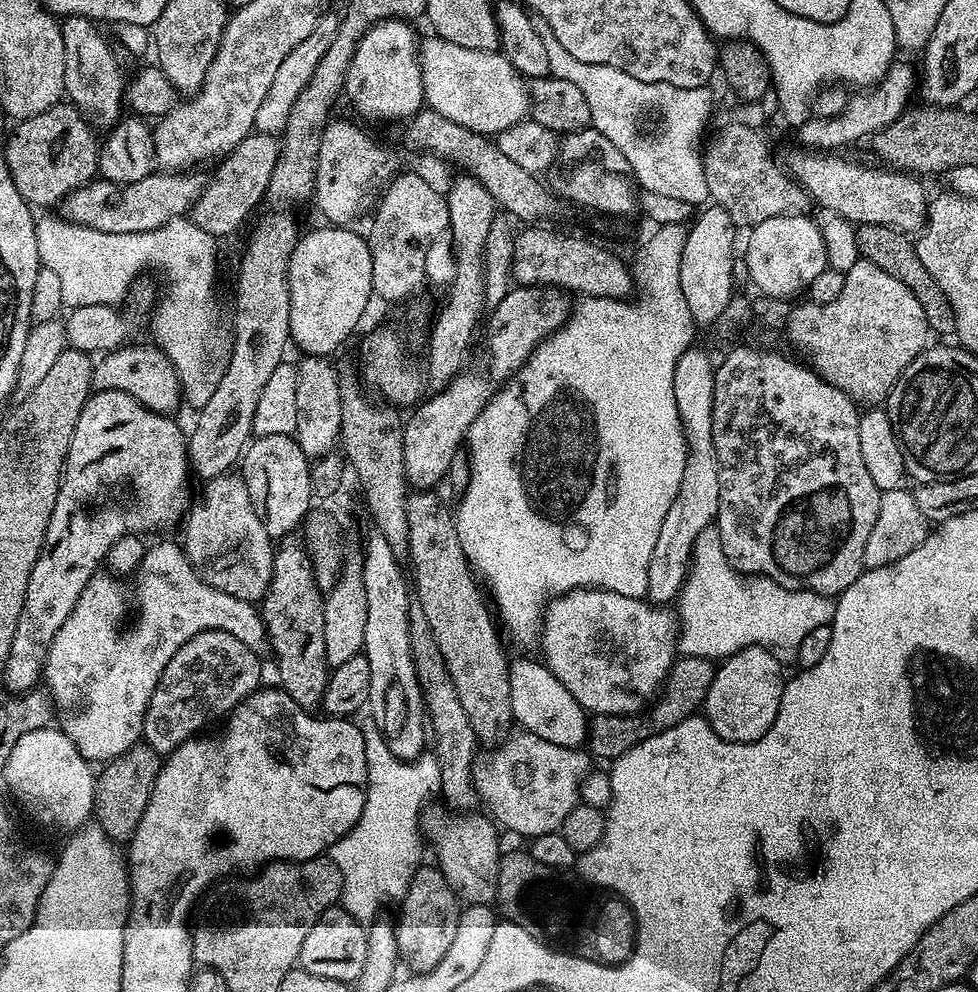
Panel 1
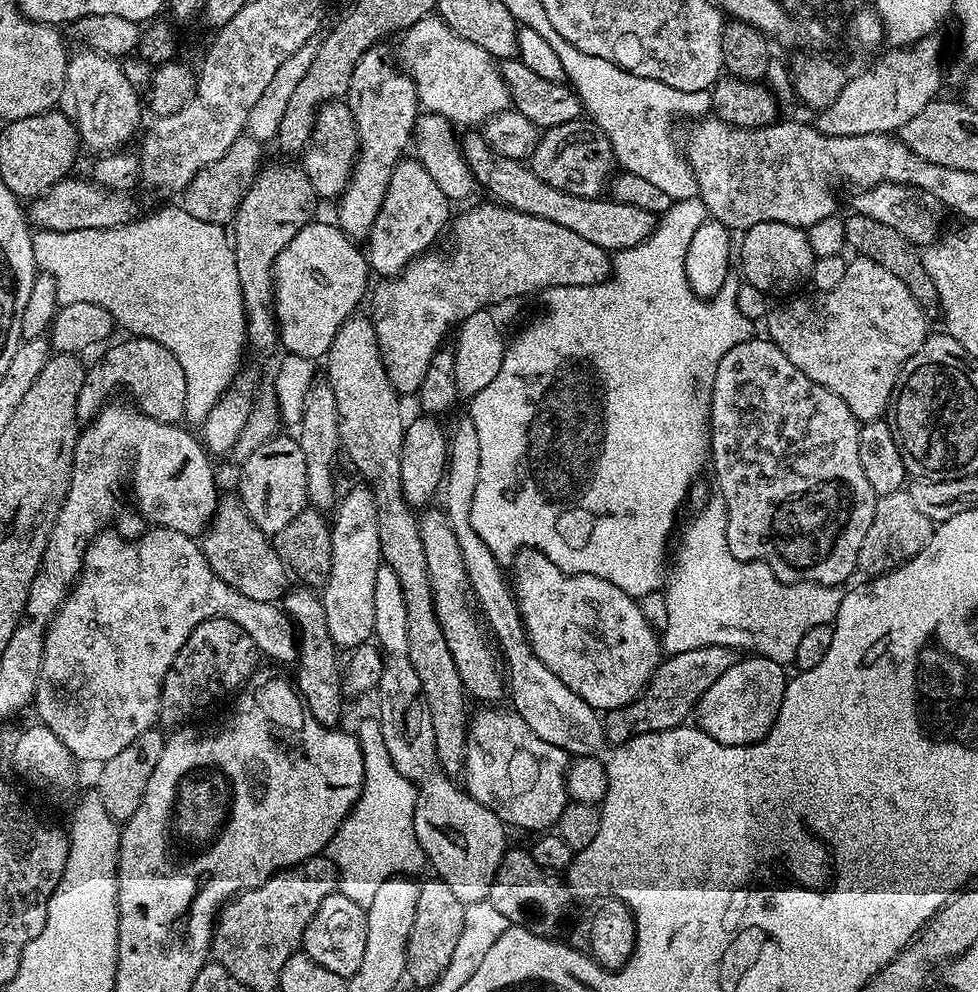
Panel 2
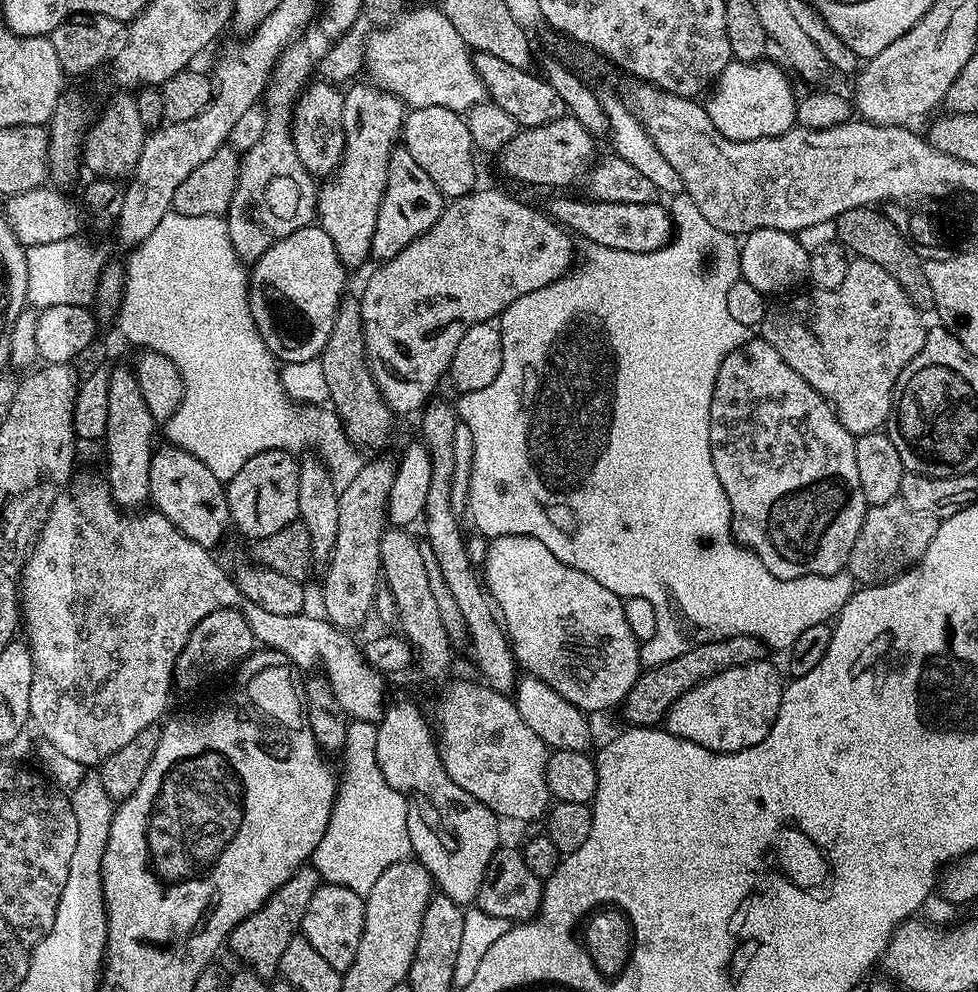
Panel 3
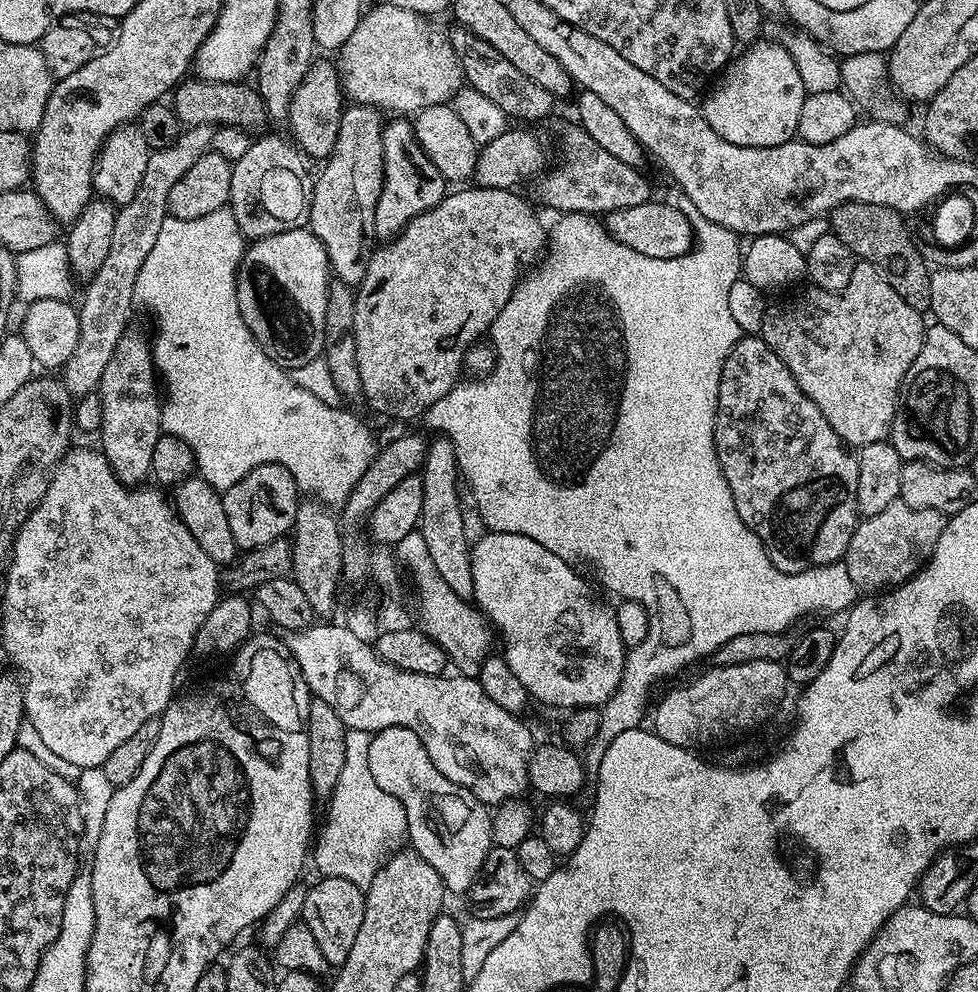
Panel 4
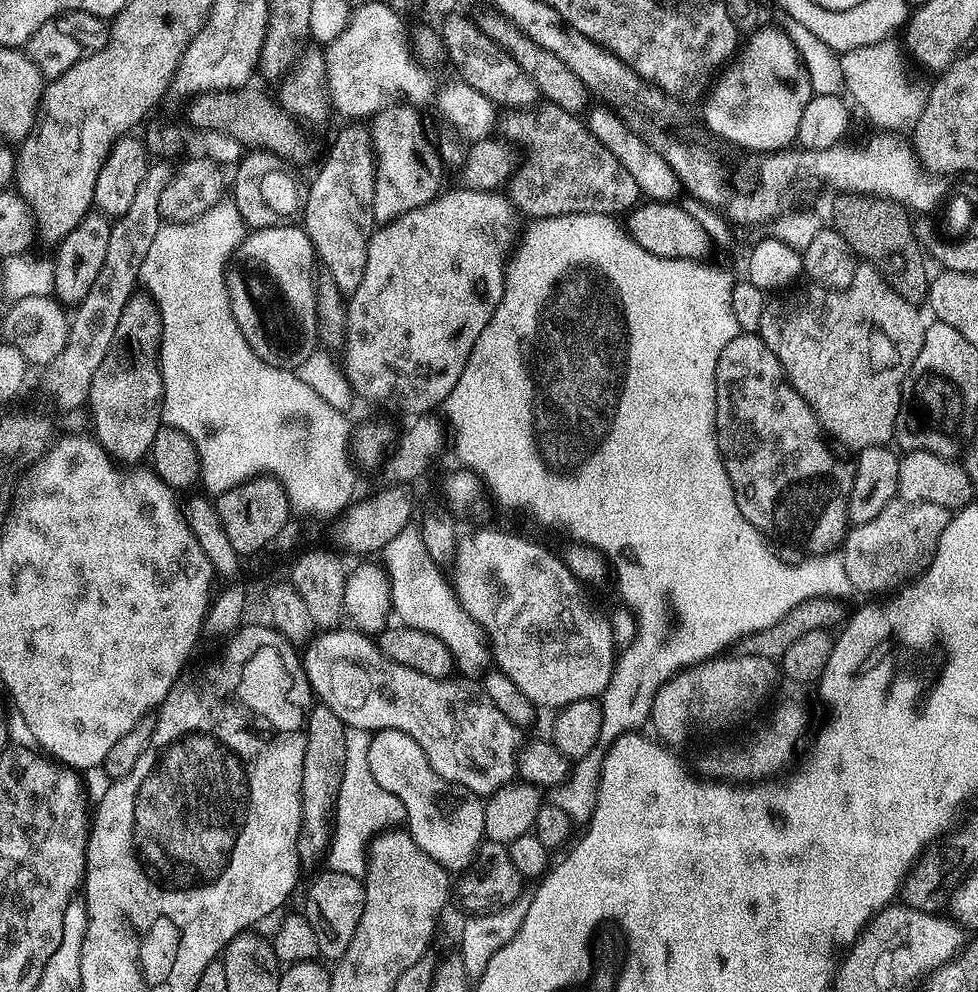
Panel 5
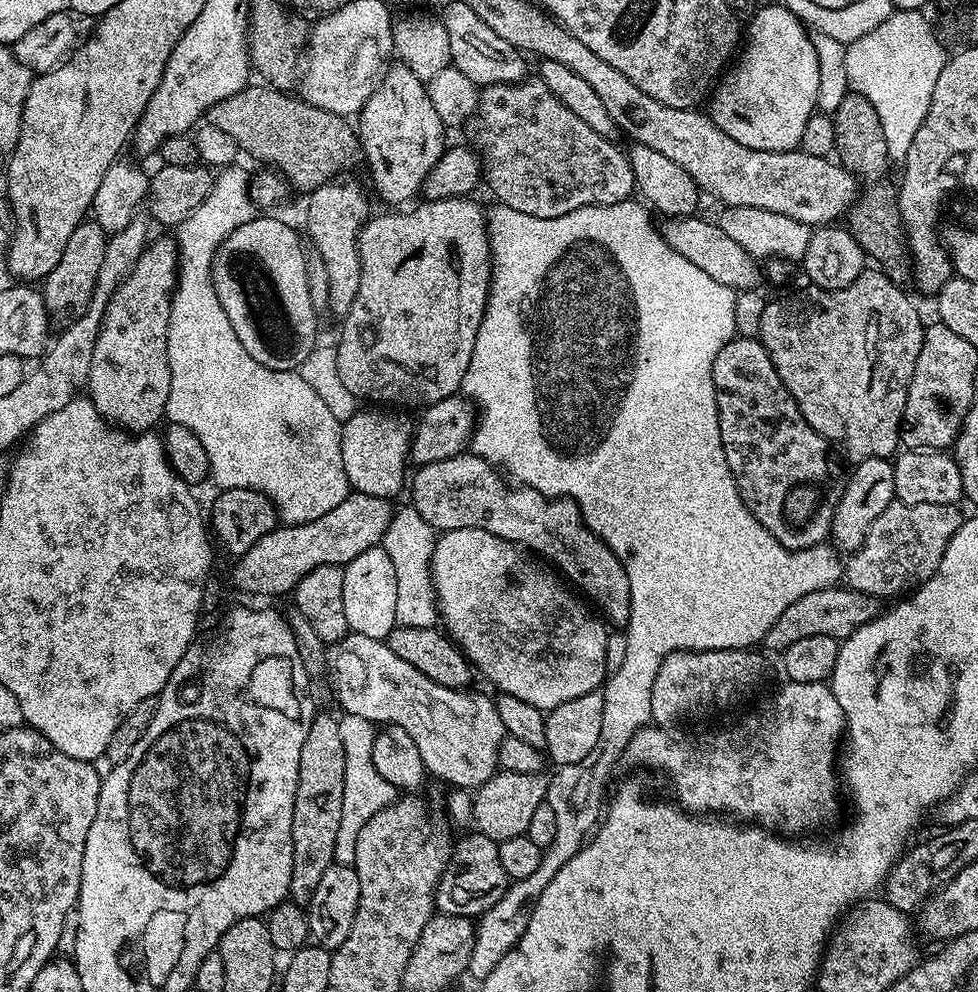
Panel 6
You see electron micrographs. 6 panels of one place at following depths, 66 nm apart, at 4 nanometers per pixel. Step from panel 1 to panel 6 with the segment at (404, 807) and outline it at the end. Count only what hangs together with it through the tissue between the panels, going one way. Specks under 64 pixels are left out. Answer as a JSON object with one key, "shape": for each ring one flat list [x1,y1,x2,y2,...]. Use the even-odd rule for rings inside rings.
{"shape":[[347,714,339,717,338,731,342,738,342,750,346,750,346,778,342,786,342,822,338,826,338,842,334,846,335,863,354,865,354,846,358,842,358,834,374,814,386,806,390,806,398,798,398,789,374,766,374,738,377,725,366,718,358,718]]}

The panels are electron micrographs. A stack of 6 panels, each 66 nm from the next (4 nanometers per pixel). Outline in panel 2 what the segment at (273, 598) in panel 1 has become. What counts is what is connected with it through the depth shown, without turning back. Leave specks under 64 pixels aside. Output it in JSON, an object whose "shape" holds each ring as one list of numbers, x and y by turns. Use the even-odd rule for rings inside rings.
{"shape":[[307,586,294,588,285,591,282,597,283,611,287,612,288,619,298,629,298,655,294,661,294,667,296,667,294,687,300,693,307,715,322,727,335,729,339,725,336,723,340,720,340,700,342,701,340,690,342,664,339,659,336,661,338,649,332,643,330,634,326,630,323,599]]}

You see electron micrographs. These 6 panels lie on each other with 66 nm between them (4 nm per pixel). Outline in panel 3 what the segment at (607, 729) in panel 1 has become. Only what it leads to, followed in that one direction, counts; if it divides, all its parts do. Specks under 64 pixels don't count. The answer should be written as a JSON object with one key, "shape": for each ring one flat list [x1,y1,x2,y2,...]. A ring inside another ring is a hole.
{"shape":[[731,636,694,646,678,658,670,658,670,662,662,662,656,668,647,669,636,679,622,705,625,725,638,728,659,725,668,715,670,706,674,706,674,702,678,702,678,698,682,698,684,694,694,690,694,686,714,678,714,674,722,674,722,670,734,670,734,666,746,666,759,660,768,660,769,656,769,647,753,636]]}

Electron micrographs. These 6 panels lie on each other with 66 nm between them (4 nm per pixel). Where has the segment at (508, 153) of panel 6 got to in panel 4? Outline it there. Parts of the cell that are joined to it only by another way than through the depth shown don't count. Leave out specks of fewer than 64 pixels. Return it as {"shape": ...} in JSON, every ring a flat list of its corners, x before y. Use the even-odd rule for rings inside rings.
{"shape":[[571,123,560,132,560,161,553,168,551,165,535,181,536,196,546,207,553,208,556,214,607,214,618,210,630,210,630,206,642,206,653,199,654,192,640,173,639,167,614,158,614,154,610,154,610,150,602,150,602,146,598,146,598,142,594,142,594,138,590,138,590,134,586,134,586,130,581,128,579,123]]}

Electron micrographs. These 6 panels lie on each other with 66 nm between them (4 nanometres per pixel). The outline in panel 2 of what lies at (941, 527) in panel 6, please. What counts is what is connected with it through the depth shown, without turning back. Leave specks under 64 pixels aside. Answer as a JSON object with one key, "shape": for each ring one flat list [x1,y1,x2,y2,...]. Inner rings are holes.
{"shape":[[906,490,877,496,874,506,874,522,870,522,870,530,862,542,862,550,858,550,857,569,865,572,865,577,883,576,885,572,893,572,895,568,913,560,930,542,934,535,934,521,921,514,918,506,914,506,914,498]]}

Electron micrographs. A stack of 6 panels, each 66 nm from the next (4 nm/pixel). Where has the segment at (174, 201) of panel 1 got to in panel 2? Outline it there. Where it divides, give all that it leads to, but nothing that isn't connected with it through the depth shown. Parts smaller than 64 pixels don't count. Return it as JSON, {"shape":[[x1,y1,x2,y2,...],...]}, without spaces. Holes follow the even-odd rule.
{"shape":[[91,179,59,180,46,194,37,196,27,205,26,215,37,229,46,232,69,232,70,230,102,230,121,228,137,219,136,204,129,193,114,188,101,188],[37,224,37,225,36,225]]}

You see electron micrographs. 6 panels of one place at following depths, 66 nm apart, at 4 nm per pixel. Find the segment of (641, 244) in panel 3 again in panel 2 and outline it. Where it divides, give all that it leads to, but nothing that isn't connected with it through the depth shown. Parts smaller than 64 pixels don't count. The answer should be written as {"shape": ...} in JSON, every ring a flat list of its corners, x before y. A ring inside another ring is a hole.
{"shape":[[479,131,465,132,468,133,459,141,460,151,468,163,475,183,481,189,484,187,495,203,504,204,522,214,534,214,534,218,546,218,546,222,558,222,558,226,574,230,574,234,586,238,586,242,594,242,610,254,638,246,658,227,657,213,638,210,638,206,623,204,611,198,566,194,566,190,557,190,555,186,542,182,542,178,538,178,525,161,506,158,495,152]]}

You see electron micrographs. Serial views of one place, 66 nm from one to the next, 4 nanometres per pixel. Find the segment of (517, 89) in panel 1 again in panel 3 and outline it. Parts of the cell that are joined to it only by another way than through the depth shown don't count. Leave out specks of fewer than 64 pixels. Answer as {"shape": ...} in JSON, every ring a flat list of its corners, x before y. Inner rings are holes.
{"shape":[[439,7,416,8,405,11,387,28,380,28,368,39,364,51,364,68,369,72,371,83,393,92,398,99,404,101,409,109,424,106,444,106,447,110,466,114,477,104,486,100,484,83,472,61,473,53,466,42,454,30,450,18]]}

